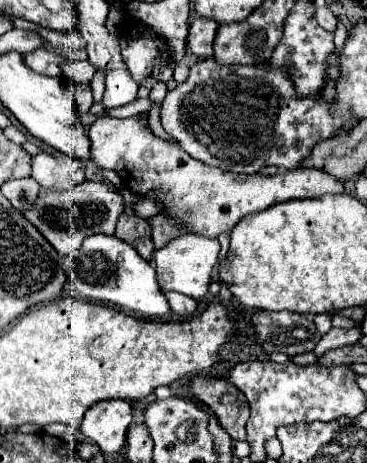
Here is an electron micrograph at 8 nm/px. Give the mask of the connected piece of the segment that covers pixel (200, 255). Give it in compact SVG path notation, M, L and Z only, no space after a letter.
M186 233L180 239L174 239L166 247L158 249L154 253L154 263L162 291L176 291L192 299L204 297L208 293L212 267L218 263L218 253L220 253L220 243L216 239L196 233Z

